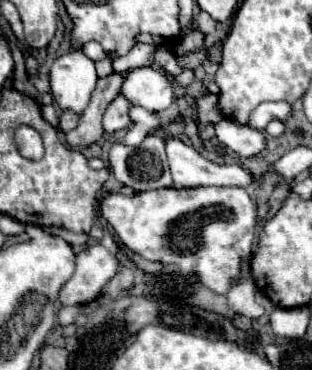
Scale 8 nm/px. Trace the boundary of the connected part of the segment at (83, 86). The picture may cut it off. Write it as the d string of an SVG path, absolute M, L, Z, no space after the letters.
M79 48L55 58L51 66L51 94L61 110L71 110L81 116L95 84L95 64Z

